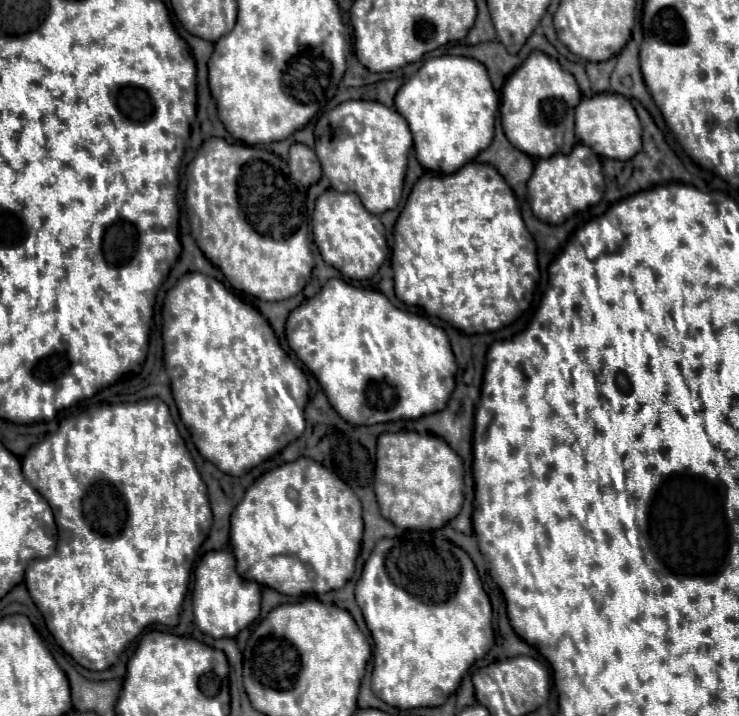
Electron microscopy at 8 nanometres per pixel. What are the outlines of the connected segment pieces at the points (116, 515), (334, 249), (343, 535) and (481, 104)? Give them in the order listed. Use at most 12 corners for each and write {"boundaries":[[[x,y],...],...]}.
{"boundaries":[[[160,398],[63,418],[22,472],[26,588],[80,666],[176,626],[212,512]],[[326,190],[312,216],[324,262],[364,280],[388,250],[354,192]],[[312,458],[232,512],[236,572],[288,596],[354,574],[362,504]],[[464,56],[396,94],[418,162],[452,174],[492,142],[498,94]]]}

